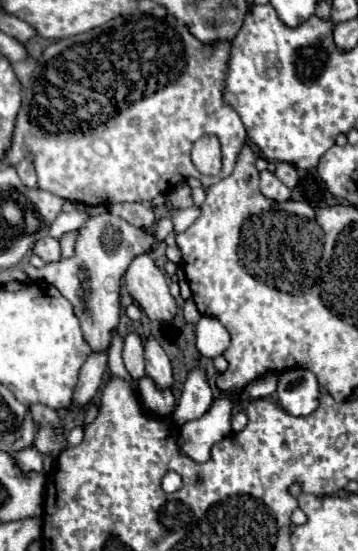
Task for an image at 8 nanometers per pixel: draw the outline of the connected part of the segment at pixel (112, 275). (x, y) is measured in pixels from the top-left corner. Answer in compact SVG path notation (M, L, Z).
M104 212L100 216L90 216L80 228L80 238L76 240L76 254L68 260L46 264L44 268L34 268L30 262L22 262L20 268L34 282L54 284L64 298L68 298L80 318L84 338L92 350L108 350L110 332L118 326L120 316L120 278L130 266L130 260L152 248L154 236L142 228L128 224L126 220Z

